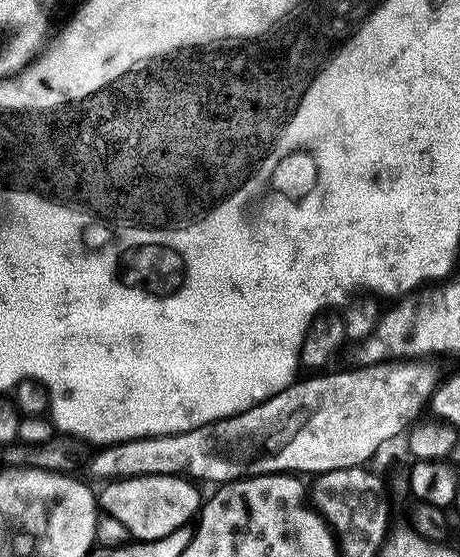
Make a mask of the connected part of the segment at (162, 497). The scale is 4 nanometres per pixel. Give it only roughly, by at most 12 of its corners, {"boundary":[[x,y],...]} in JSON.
{"boundary":[[189,479],[103,483],[96,503],[135,541],[159,540],[199,515]]}

